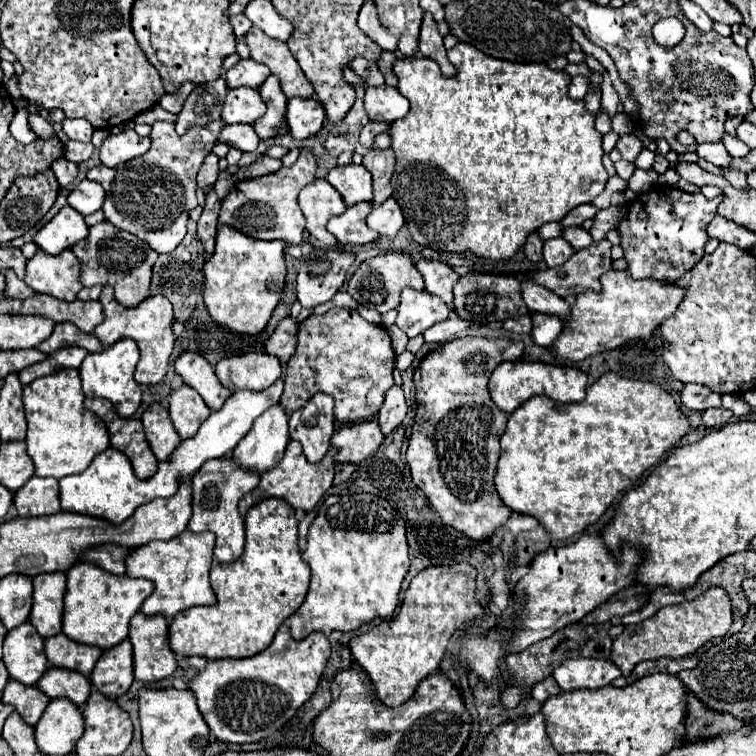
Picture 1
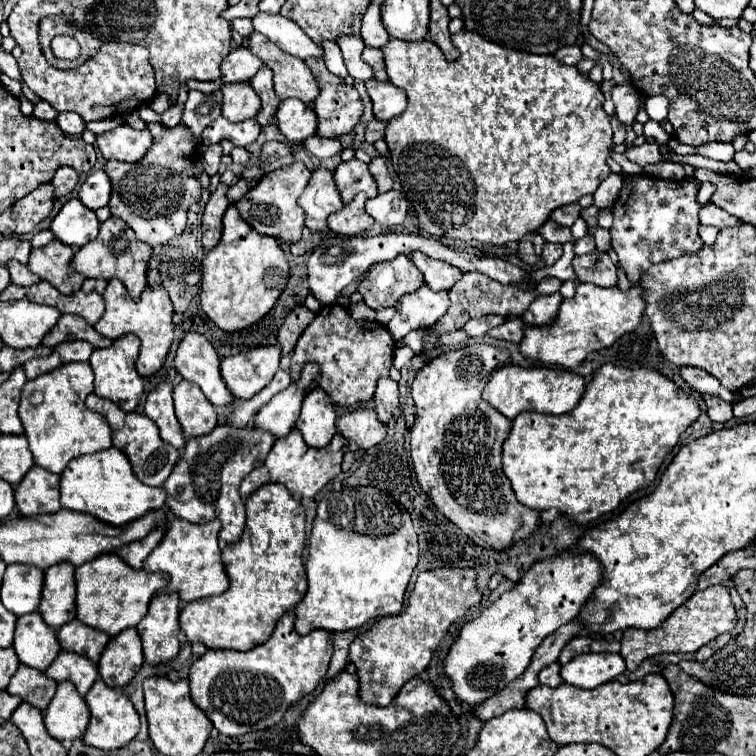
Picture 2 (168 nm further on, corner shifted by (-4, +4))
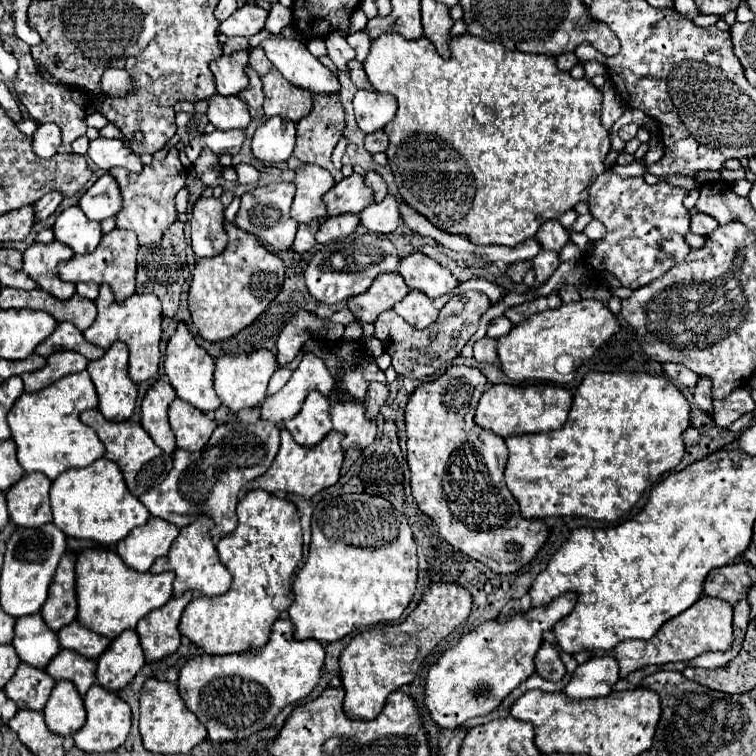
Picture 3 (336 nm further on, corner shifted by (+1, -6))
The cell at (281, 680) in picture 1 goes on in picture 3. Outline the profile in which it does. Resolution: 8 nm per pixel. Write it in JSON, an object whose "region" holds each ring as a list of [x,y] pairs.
{"region":[[[279,619],[261,649],[233,655],[191,657],[179,671],[177,687],[185,705],[209,731],[209,739],[243,739],[245,735],[269,727],[283,707],[307,697],[319,683],[323,661],[323,643],[315,639],[297,641],[291,621]]]}

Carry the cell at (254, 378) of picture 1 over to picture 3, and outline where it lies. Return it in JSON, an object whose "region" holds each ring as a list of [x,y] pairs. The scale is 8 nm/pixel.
{"region":[[[257,349],[253,353],[229,353],[221,355],[215,363],[215,391],[223,405],[227,405],[233,413],[255,407],[263,403],[267,397],[267,383],[277,369],[277,359],[269,349]]]}

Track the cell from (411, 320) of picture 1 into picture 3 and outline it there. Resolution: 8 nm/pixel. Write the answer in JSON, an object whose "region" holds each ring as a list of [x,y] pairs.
{"region":[[[411,289],[403,301],[399,301],[393,309],[397,315],[401,315],[409,325],[417,329],[425,329],[431,323],[435,323],[441,307],[449,301],[449,297],[439,297],[439,299],[429,299],[427,295],[419,293],[417,289]]]}

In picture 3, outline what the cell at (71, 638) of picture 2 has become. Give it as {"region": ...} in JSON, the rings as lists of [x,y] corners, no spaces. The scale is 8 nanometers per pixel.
{"region":[[[77,619],[73,623],[69,623],[67,627],[63,627],[59,633],[59,643],[63,649],[71,649],[77,651],[83,657],[89,659],[99,659],[99,655],[109,647],[111,639],[93,633],[91,629],[83,627]]]}

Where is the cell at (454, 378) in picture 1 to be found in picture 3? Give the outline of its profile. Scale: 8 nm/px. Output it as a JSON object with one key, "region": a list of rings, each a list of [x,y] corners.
{"region":[[[453,365],[453,367],[449,367],[441,377],[437,377],[435,381],[431,381],[431,383],[421,383],[421,385],[415,389],[415,393],[409,397],[409,403],[407,403],[407,407],[405,407],[405,429],[407,429],[405,433],[407,433],[407,463],[409,463],[409,471],[411,471],[411,493],[413,493],[413,497],[415,497],[417,507],[437,523],[439,533],[441,533],[441,537],[443,537],[447,543],[451,543],[455,549],[459,549],[461,553],[469,555],[471,559],[475,559],[475,561],[487,565],[487,567],[489,567],[491,571],[495,571],[495,573],[515,573],[515,571],[519,571],[521,567],[525,567],[527,563],[533,561],[533,557],[537,555],[537,551],[543,547],[543,543],[545,543],[547,537],[549,537],[549,527],[547,527],[547,523],[541,521],[541,519],[525,519],[525,517],[521,517],[521,513],[519,513],[519,503],[515,501],[515,497],[511,495],[511,491],[507,489],[505,479],[503,479],[503,471],[505,471],[505,463],[507,463],[507,445],[505,445],[503,437],[499,437],[499,435],[495,435],[495,433],[491,433],[491,431],[485,431],[485,429],[477,427],[477,423],[475,423],[475,419],[473,419],[473,417],[475,417],[477,401],[479,401],[479,397],[483,395],[485,389],[487,389],[487,379],[483,377],[483,373],[481,373],[479,369],[465,367],[465,365]]]}

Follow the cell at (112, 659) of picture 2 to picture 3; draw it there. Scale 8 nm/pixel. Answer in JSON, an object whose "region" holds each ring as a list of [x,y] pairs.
{"region":[[[135,629],[115,637],[107,651],[97,659],[97,681],[109,691],[123,689],[143,667],[145,657]]]}

